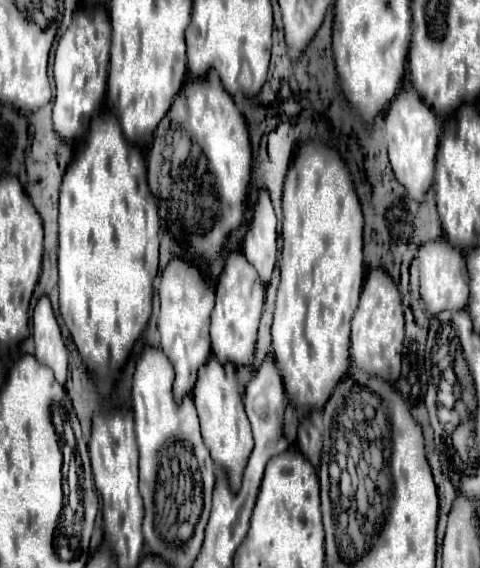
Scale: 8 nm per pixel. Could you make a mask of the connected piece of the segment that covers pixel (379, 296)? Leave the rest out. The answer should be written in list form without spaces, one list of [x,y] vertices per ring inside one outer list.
[[[382,268],[368,270],[360,294],[358,310],[352,318],[350,358],[366,374],[374,374],[388,382],[396,382],[400,376],[402,340],[404,340],[404,310],[402,310],[400,292],[386,270]]]

